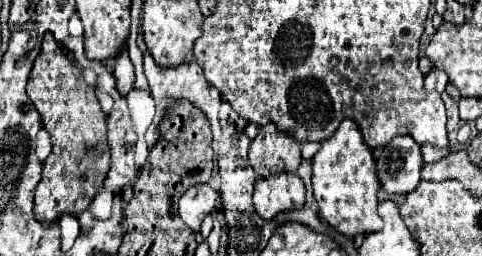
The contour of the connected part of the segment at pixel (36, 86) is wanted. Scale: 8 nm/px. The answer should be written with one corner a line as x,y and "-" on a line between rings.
51,34
45,36
41,54
37,56
29,82
27,94
41,114
45,130
51,134
53,150
43,164
43,178
35,188
35,218
49,226
63,214
79,216
89,208
99,186
107,178
111,168
111,150
107,142
107,116
99,108
95,88
91,88
79,66
69,62
67,52
55,42

